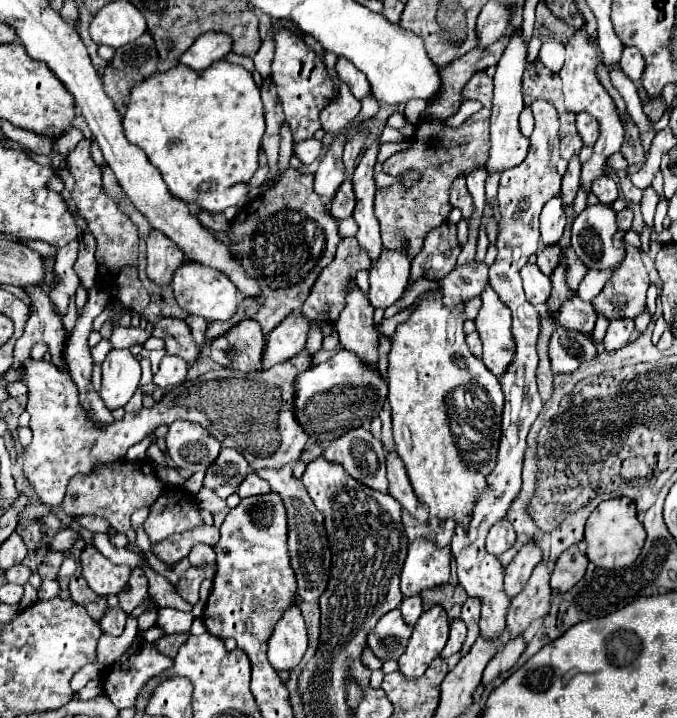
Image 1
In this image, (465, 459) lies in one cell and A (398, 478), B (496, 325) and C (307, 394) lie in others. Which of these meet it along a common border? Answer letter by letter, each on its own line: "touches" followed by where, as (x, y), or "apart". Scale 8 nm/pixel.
A: touches (406, 473)
B: touches (488, 369)
C: touches (387, 390)

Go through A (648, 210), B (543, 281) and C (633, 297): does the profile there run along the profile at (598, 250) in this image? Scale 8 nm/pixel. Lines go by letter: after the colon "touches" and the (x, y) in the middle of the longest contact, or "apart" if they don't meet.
A: apart
B: apart
C: touches (622, 261)

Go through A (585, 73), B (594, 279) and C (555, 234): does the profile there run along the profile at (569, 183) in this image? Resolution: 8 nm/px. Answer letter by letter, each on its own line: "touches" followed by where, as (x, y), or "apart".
A: touches (579, 174)
B: apart
C: touches (562, 203)

